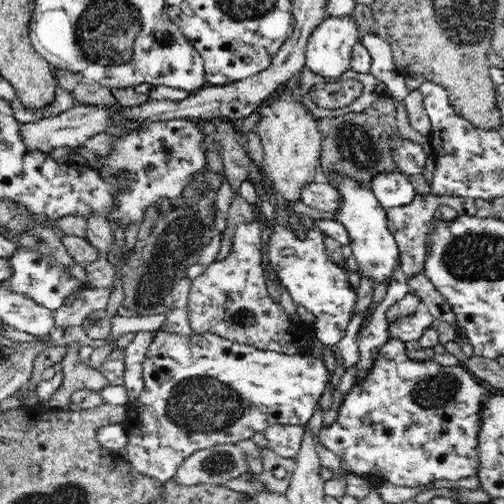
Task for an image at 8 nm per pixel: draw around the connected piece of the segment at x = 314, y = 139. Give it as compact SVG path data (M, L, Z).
M282 88L280 92L268 98L265 105L270 106L270 114L263 116L256 126L264 147L264 165L273 184L273 191L282 192L282 198L300 200L300 188L307 187L320 179L320 152L323 151L323 136L304 106L289 98L291 91Z

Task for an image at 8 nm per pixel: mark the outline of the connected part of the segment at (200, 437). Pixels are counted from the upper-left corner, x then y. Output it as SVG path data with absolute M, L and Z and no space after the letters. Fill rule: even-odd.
M158 329L155 331L154 340L150 343L146 358L143 360L143 379L144 388L140 396L128 406L126 418L122 422L128 435L128 443L126 446L128 456L125 460L140 474L164 483L168 482L170 477L175 476L178 466L180 466L186 457L200 448L208 448L208 446L218 443L228 444L252 439L257 432L263 433L264 430L267 430L270 426L274 426L274 424L302 426L308 424L308 420L310 420L314 410L318 408L318 401L322 396L322 392L324 392L324 388L326 388L326 384L328 384L328 369L326 369L321 359L308 355L289 355L288 353L276 351L261 351L256 347L236 343L214 334L182 336L164 331L164 329ZM202 339L207 340L209 345L198 346L198 342Z

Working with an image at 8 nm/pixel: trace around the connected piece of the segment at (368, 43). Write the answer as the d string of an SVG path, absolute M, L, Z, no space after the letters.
M360 33L362 43L371 54L371 75L385 84L388 96L395 101L404 100L409 90L404 83L402 76L395 65L391 44L374 33Z

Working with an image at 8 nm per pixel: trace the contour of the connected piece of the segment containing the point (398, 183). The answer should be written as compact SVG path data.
M388 172L374 178L370 191L386 210L407 207L416 196L410 178L400 172Z

